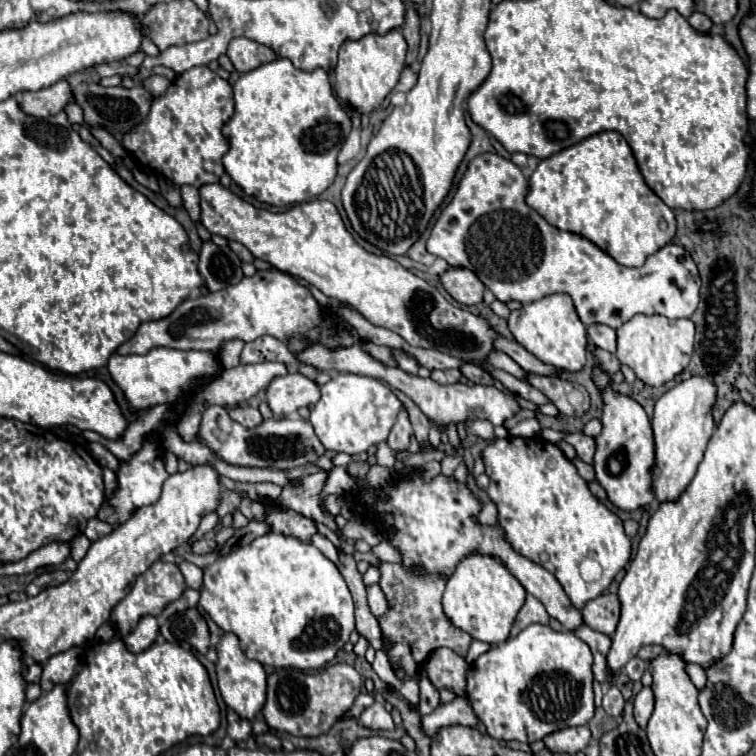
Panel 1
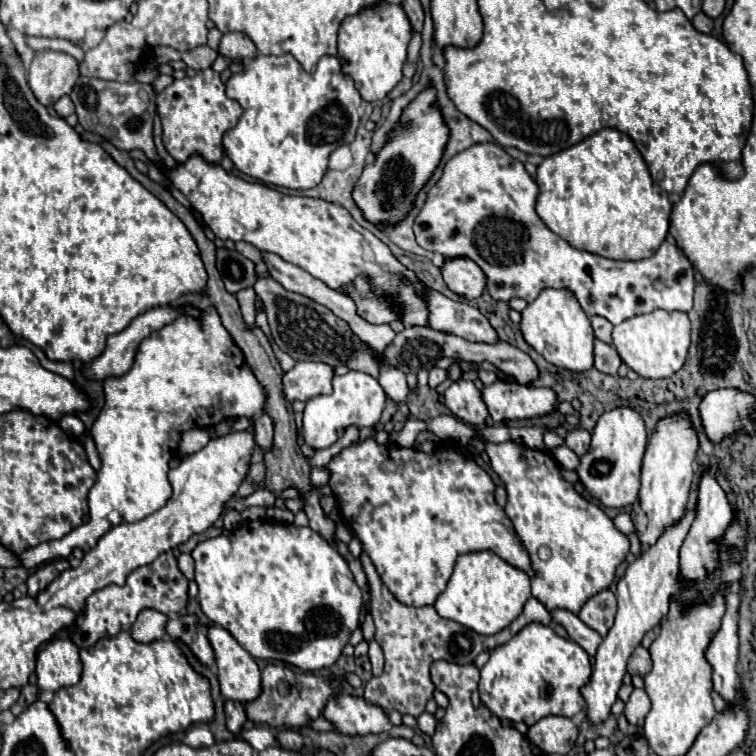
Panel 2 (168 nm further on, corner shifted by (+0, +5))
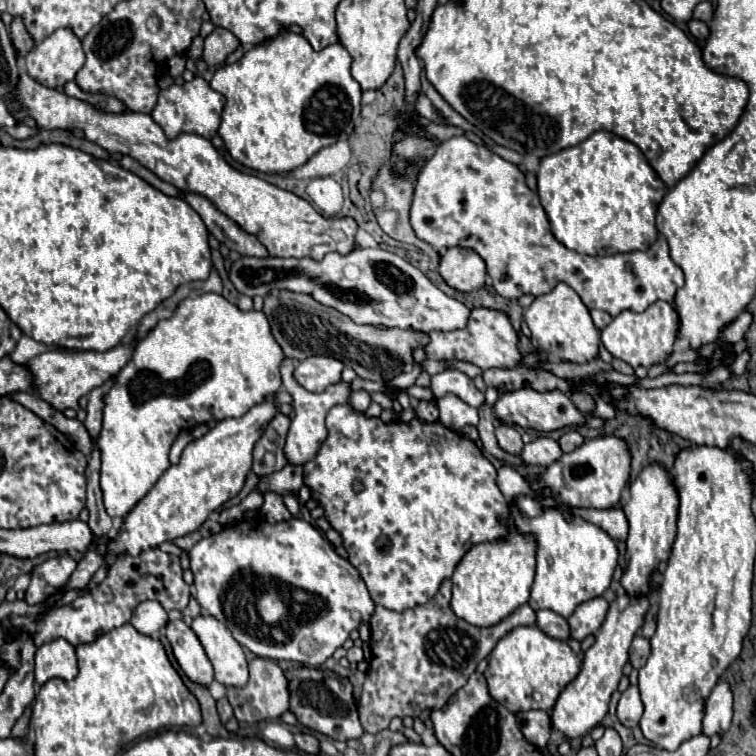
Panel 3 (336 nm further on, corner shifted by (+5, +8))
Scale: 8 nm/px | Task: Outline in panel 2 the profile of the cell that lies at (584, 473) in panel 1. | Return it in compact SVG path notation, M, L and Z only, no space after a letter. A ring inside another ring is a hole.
M558 446L558 448L550 450L550 452L560 462L560 466L566 468L566 470L576 470L580 466L580 458L568 446Z

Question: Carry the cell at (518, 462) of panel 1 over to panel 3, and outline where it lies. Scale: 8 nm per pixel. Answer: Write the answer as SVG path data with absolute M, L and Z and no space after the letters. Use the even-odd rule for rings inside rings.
M511 507L511 511L515 515L517 529L521 533L533 533L539 543L535 581L529 597L529 607L533 611L551 609L567 619L577 605L595 599L609 589L619 553L615 541L603 529L581 517L567 521L557 509L547 509L535 519L523 517L515 507Z

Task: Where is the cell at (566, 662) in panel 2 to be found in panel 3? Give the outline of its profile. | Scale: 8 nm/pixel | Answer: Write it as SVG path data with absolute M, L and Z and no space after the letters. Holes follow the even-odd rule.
M517 627L509 631L489 655L489 667L485 679L489 683L489 693L495 701L501 701L511 713L529 709L553 709L559 693L577 677L581 669L581 657L571 651L565 641L557 641L541 629Z

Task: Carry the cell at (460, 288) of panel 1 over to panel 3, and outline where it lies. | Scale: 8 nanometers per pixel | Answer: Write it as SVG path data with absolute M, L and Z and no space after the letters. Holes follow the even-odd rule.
M451 247L441 257L439 273L449 287L457 291L475 291L485 283L485 261L473 249Z

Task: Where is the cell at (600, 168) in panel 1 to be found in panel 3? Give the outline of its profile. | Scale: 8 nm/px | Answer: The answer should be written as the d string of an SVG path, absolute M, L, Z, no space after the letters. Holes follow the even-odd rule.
M597 131L575 147L543 157L537 185L553 235L577 253L615 255L645 251L657 239L655 213L667 187L643 153L615 133Z

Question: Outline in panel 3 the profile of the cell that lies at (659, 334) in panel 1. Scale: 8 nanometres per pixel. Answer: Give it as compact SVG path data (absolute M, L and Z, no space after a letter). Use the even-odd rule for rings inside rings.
M655 301L643 313L635 311L619 313L605 329L601 329L601 341L613 357L623 359L631 367L639 365L651 367L655 363L663 363L671 355L677 329L679 329L679 317L675 313L675 307L667 301Z

